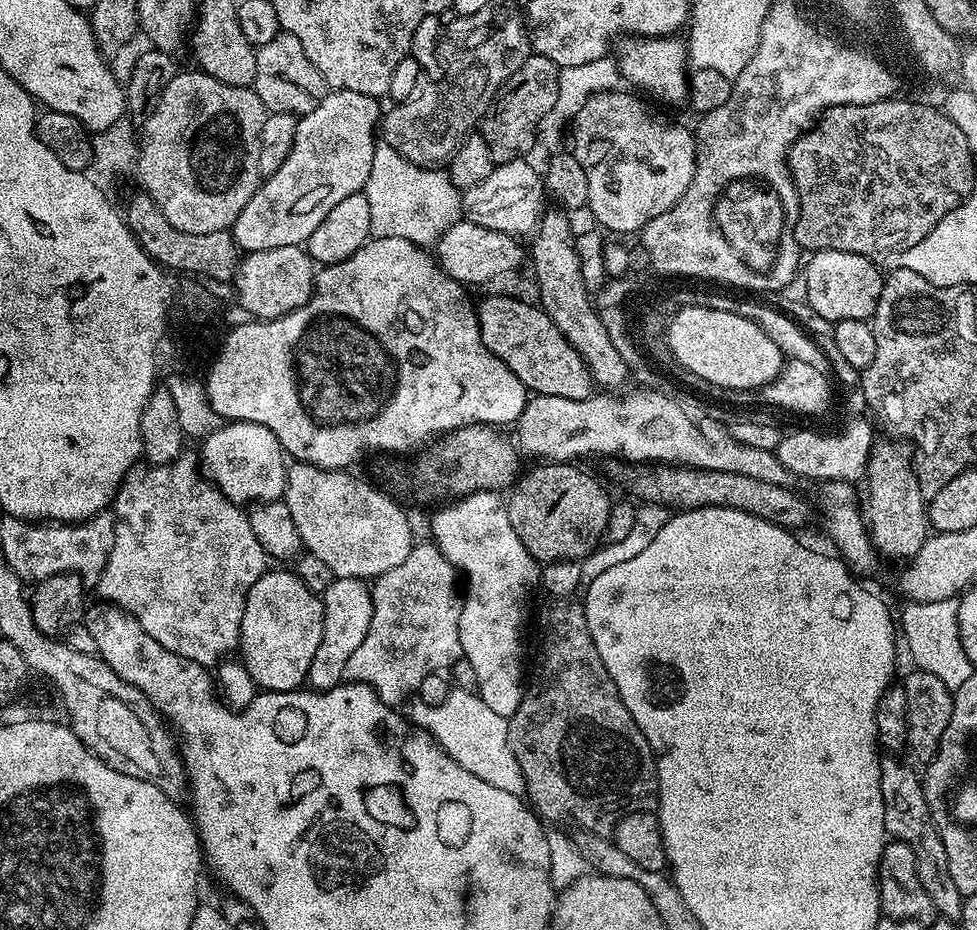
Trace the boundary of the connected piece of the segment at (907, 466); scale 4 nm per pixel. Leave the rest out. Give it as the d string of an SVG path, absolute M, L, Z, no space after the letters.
M896 438L888 439L892 440L881 439L873 447L868 460L866 523L872 543L876 545L876 551L881 557L893 556L899 562L907 562L918 554L918 550L922 550L929 538L928 506L916 472L912 469L909 445Z

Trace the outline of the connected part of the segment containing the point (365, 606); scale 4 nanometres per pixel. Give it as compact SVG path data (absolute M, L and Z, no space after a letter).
M337 576L326 586L322 593L324 601L324 633L322 642L318 642L318 650L314 653L314 662L310 662L310 670L306 681L309 689L325 692L345 679L346 662L350 662L354 650L366 638L366 630L370 630L372 617L372 589L363 580L342 578Z

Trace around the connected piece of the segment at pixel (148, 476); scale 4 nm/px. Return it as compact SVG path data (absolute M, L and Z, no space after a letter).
M181 454L168 464L137 466L126 473L116 491L114 515L114 544L98 581L99 599L129 612L158 646L182 658L214 666L226 652L235 653L250 586L264 576L270 564L250 530L248 512L231 504L206 479L195 455Z

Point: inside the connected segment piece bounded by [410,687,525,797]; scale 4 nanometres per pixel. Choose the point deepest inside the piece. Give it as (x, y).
(465, 729)

